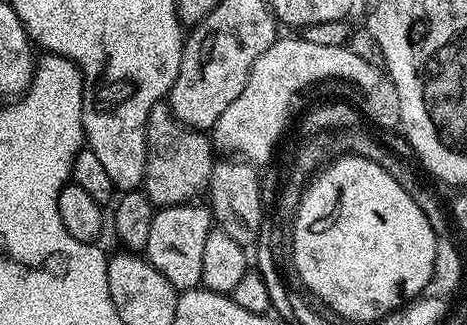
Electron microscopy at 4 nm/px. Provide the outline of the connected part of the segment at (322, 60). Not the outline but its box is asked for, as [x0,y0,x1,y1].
[212,37,400,164]

